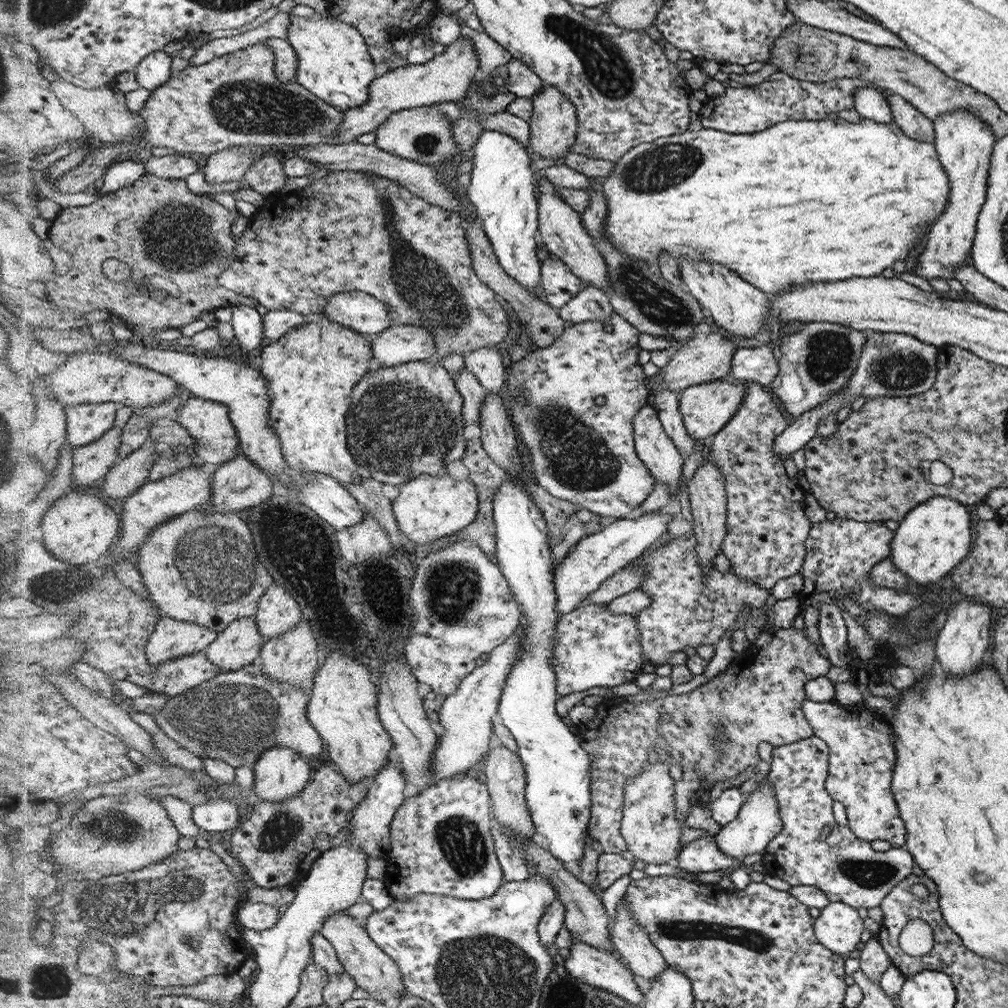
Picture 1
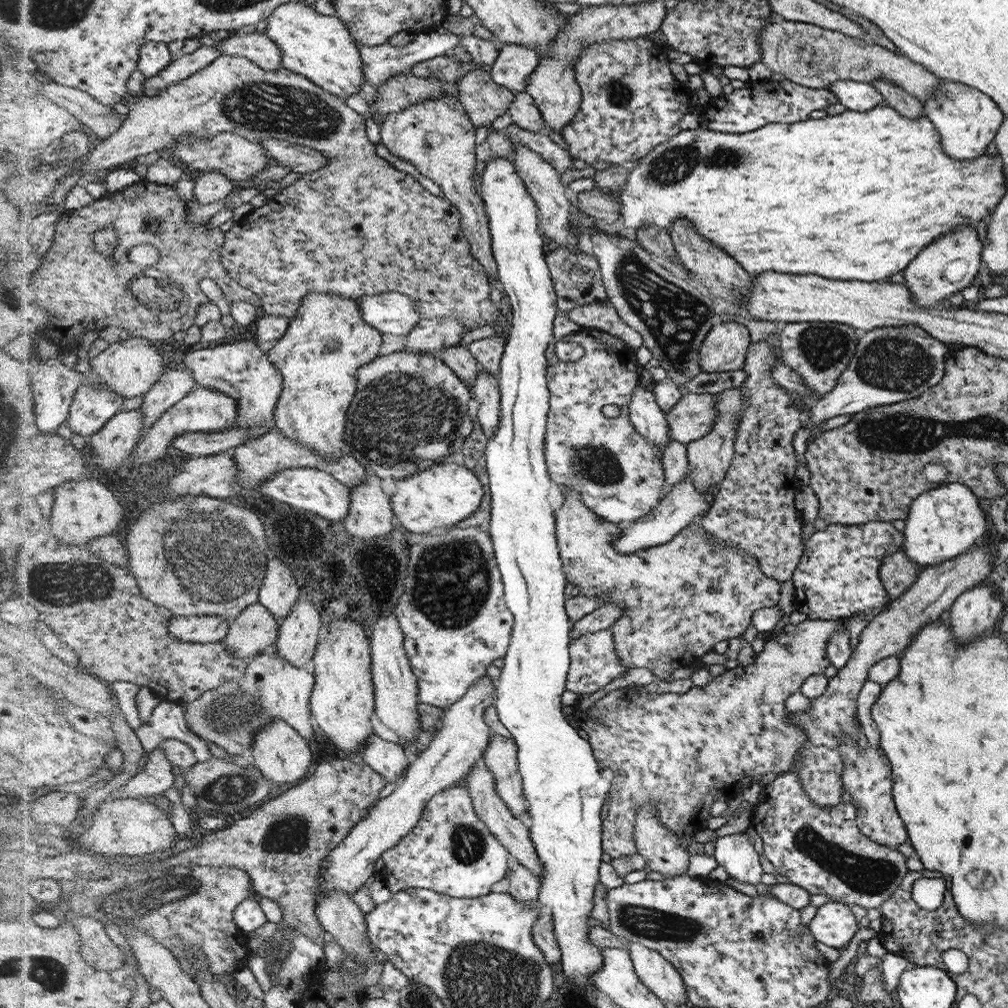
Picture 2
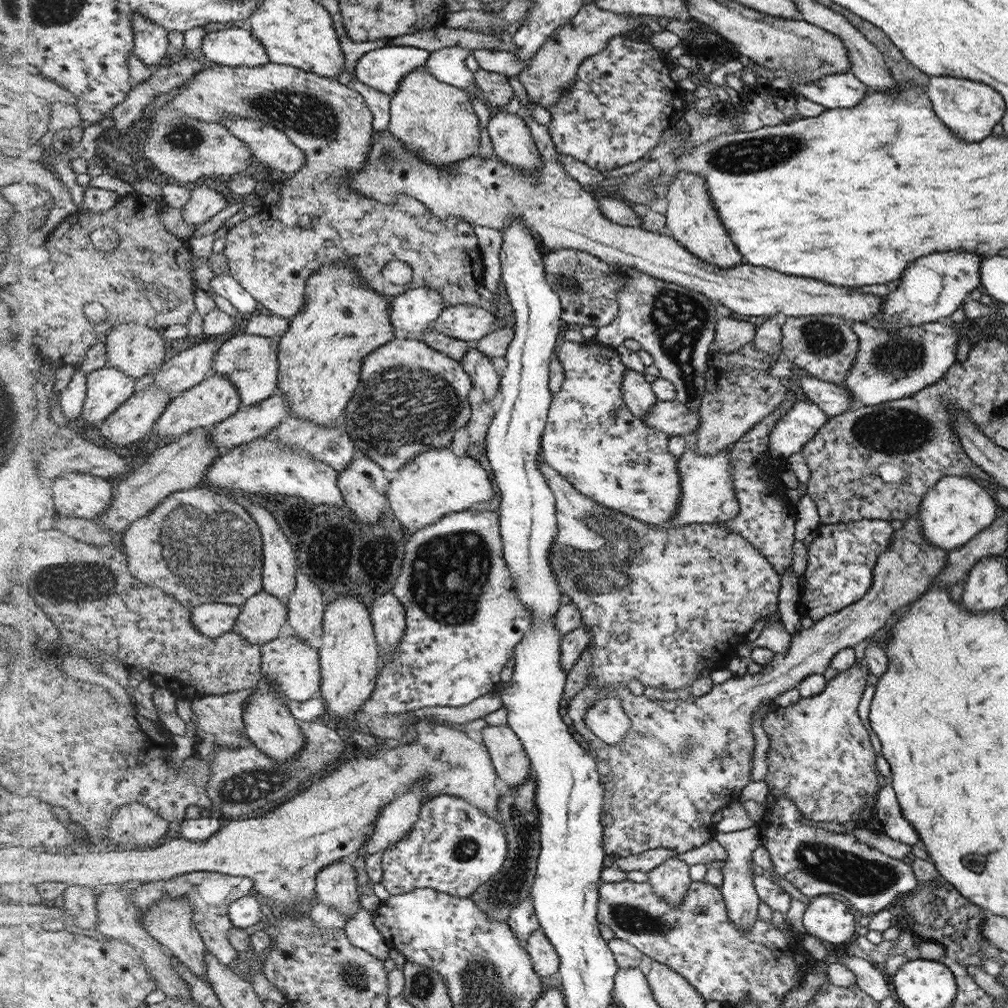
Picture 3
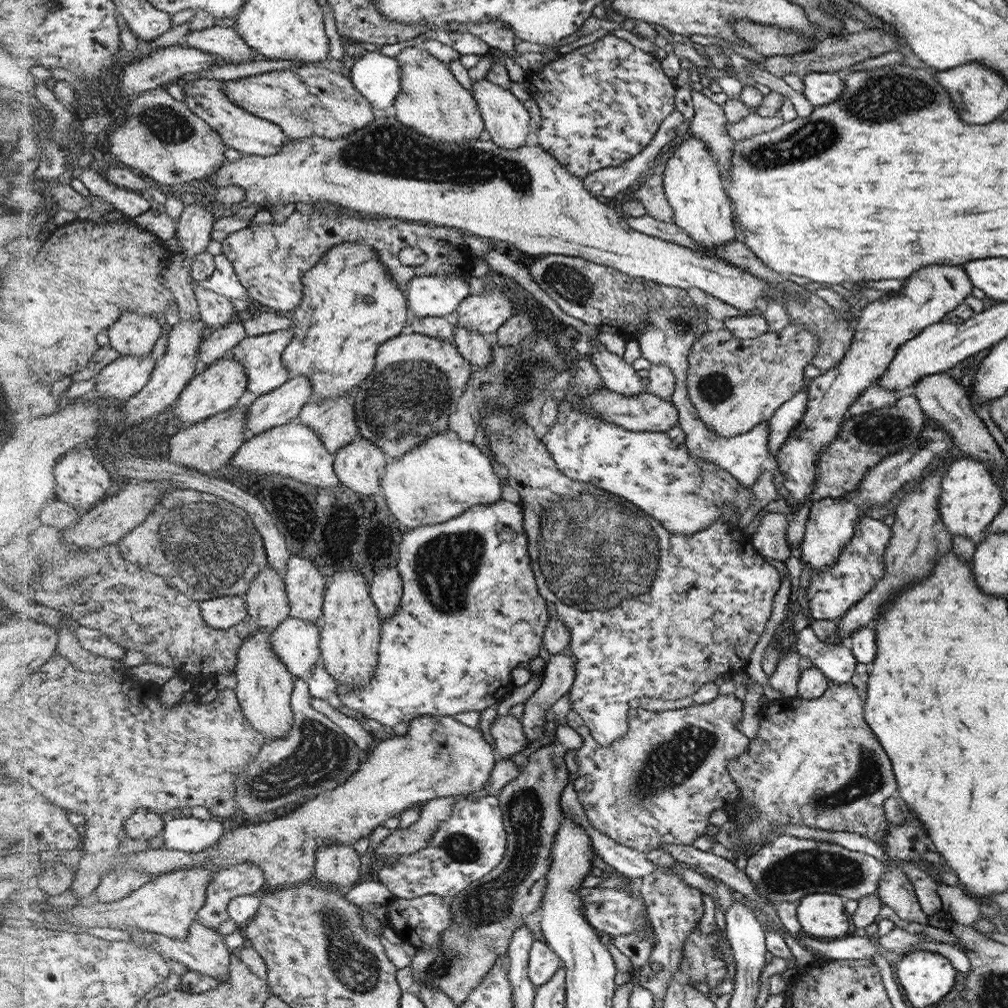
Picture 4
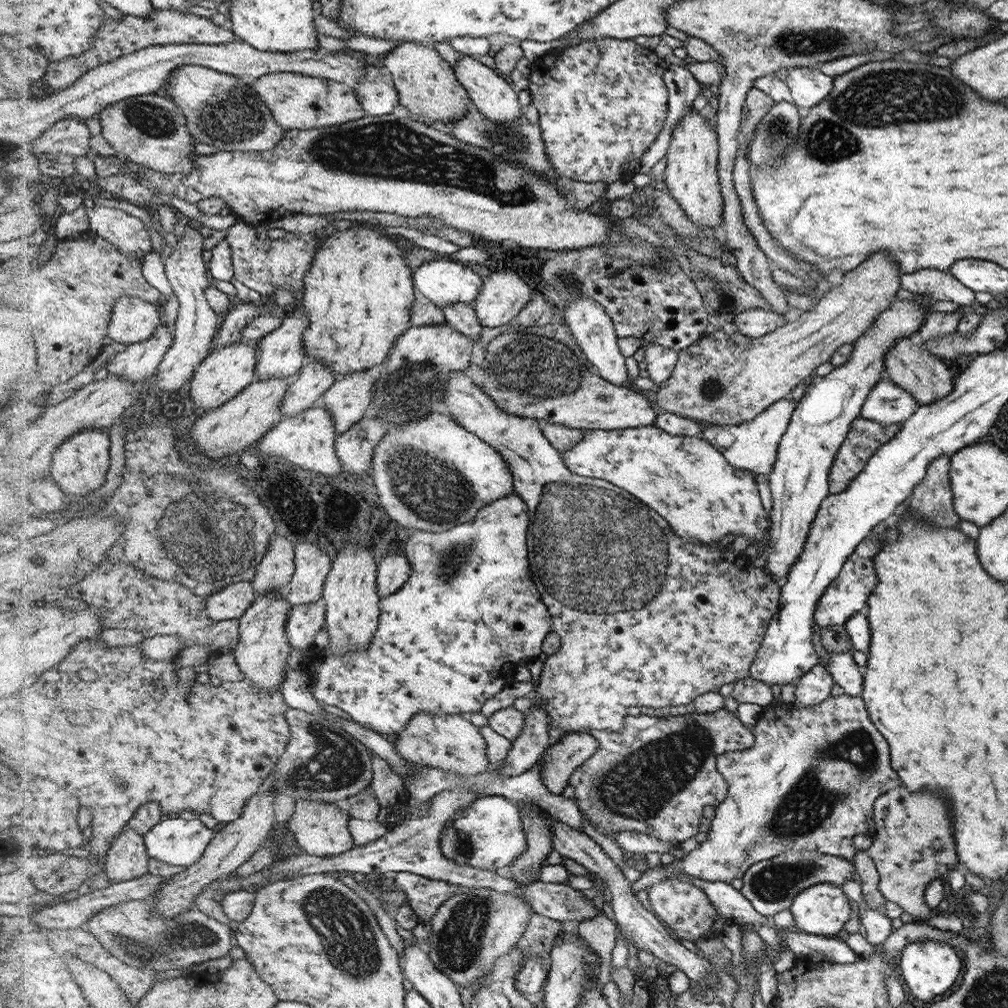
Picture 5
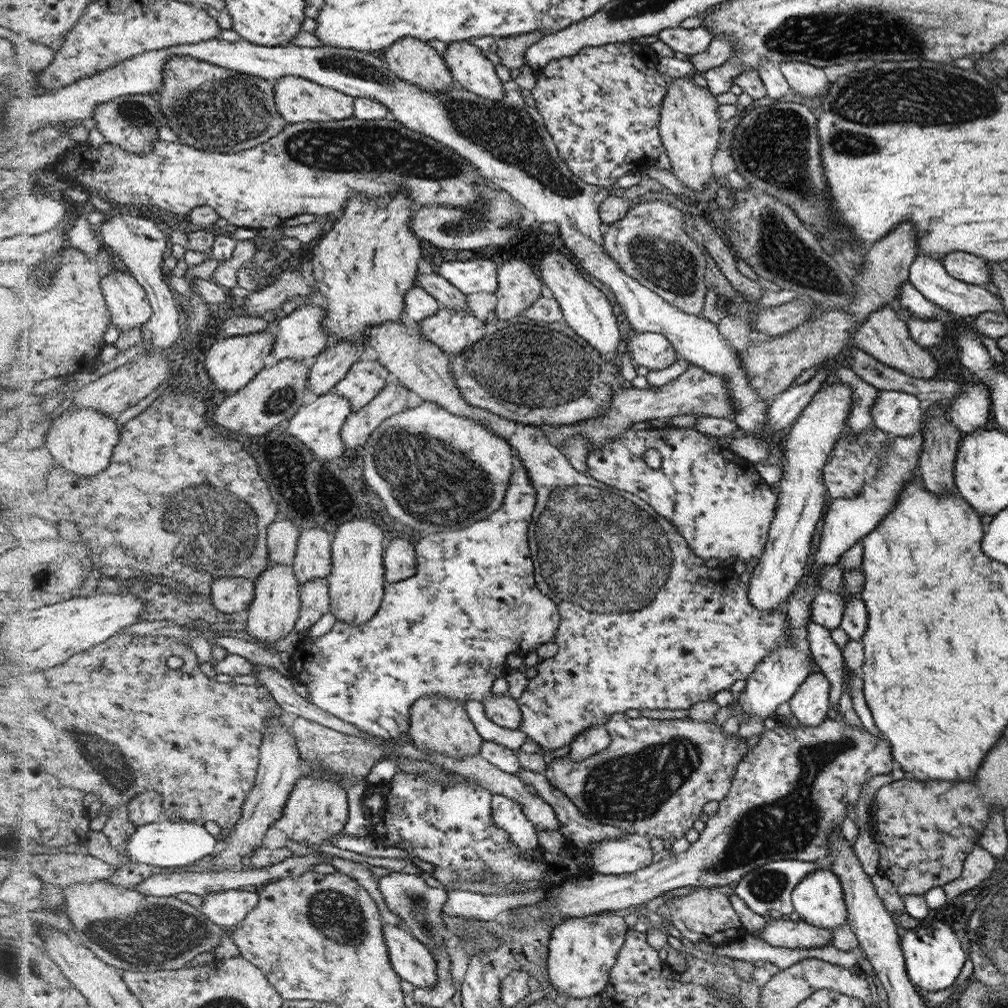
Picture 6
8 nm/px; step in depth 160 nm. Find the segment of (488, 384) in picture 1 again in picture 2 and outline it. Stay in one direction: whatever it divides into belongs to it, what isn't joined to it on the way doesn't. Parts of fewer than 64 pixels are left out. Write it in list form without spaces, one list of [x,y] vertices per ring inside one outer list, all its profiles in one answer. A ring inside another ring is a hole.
[[[495,334],[492,337],[474,340],[468,346],[470,354],[478,362],[482,372],[488,372],[490,376],[497,377],[500,372],[500,364],[503,356],[505,340]]]

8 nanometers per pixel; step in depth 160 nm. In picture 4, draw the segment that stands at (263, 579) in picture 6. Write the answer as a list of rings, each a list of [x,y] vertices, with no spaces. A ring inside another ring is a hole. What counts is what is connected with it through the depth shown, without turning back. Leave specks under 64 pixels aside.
[[[259,628],[258,632],[248,638],[240,651],[236,673],[239,699],[252,724],[266,733],[270,740],[284,738],[294,726],[294,713],[290,705],[294,676],[288,670],[287,664],[272,650],[271,632]]]

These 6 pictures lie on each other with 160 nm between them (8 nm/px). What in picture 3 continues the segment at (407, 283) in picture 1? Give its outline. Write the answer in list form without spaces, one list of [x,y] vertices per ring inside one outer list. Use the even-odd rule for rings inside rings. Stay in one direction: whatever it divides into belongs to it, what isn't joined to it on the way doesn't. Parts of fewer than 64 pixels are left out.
[[[214,62],[211,67],[204,69],[190,82],[183,85],[183,88],[175,95],[171,103],[187,117],[199,118],[200,120],[209,123],[225,124],[225,120],[232,115],[238,115],[242,118],[263,120],[266,124],[275,126],[282,130],[282,132],[287,133],[290,140],[302,149],[307,157],[304,170],[294,173],[292,179],[283,182],[284,187],[282,187],[279,192],[280,202],[278,203],[278,207],[266,205],[262,211],[250,217],[246,222],[229,229],[226,238],[225,255],[229,258],[232,269],[231,275],[234,278],[237,278],[238,282],[241,282],[244,285],[244,288],[247,288],[259,300],[259,303],[263,304],[272,312],[272,314],[284,318],[291,318],[296,315],[300,308],[303,307],[303,303],[306,302],[307,280],[310,279],[312,274],[315,274],[320,267],[332,263],[350,265],[370,288],[373,288],[376,292],[379,292],[388,298],[415,288],[430,287],[431,289],[437,290],[443,296],[447,306],[455,304],[483,306],[480,304],[480,296],[478,296],[476,288],[484,282],[484,280],[482,280],[482,272],[485,272],[485,268],[482,268],[482,258],[480,258],[480,250],[478,250],[478,242],[476,242],[474,230],[468,226],[466,220],[463,221],[462,219],[454,218],[453,216],[440,220],[439,216],[436,216],[434,212],[431,212],[423,201],[416,200],[415,197],[406,196],[405,194],[400,194],[395,204],[385,205],[377,200],[367,198],[366,196],[363,196],[363,194],[355,192],[355,188],[351,188],[351,176],[355,175],[356,171],[362,171],[364,166],[366,166],[367,152],[371,151],[372,144],[375,143],[374,132],[376,131],[374,127],[374,113],[368,108],[367,101],[364,100],[364,97],[359,92],[356,92],[356,89],[341,84],[337,78],[331,79],[320,76],[316,73],[306,72],[304,69],[299,69],[287,64],[270,62],[264,66],[252,68],[249,66],[226,66],[225,64]],[[393,260],[401,260],[412,268],[412,280],[410,280],[408,284],[398,286],[397,284],[391,283],[383,276],[385,264]]]

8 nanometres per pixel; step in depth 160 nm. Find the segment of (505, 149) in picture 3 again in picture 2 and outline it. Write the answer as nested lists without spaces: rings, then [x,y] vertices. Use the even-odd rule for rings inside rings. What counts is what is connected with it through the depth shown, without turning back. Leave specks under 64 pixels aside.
[[[514,144],[514,149],[516,150],[510,154],[509,158],[514,161],[515,168],[518,169],[527,191],[531,193],[540,209],[541,230],[545,232],[545,236],[552,240],[554,248],[560,244],[562,248],[575,251],[578,249],[578,234],[575,232],[574,225],[571,224],[570,206],[572,204],[564,193],[566,183],[561,180],[559,172],[551,164],[548,164],[541,154],[532,152],[524,144]]]

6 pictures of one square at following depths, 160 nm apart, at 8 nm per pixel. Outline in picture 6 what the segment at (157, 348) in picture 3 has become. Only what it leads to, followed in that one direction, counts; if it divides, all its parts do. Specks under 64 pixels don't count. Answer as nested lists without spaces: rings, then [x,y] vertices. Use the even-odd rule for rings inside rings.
[[[118,263],[116,268],[103,280],[103,289],[113,314],[113,322],[124,332],[132,328],[144,328],[151,322],[155,308],[147,288],[134,276],[134,273],[124,263]]]

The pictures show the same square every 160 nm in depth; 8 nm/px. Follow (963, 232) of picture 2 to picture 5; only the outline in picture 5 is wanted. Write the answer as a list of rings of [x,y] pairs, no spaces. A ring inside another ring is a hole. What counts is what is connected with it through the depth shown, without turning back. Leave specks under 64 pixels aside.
[[[917,294],[922,297],[922,303],[896,299],[888,310],[885,310],[875,319],[873,325],[868,328],[860,339],[853,344],[851,359],[843,366],[836,367],[826,377],[813,376],[807,384],[805,393],[800,398],[800,402],[795,404],[793,417],[790,420],[786,432],[782,435],[777,446],[777,455],[771,472],[768,474],[770,479],[770,491],[773,496],[773,506],[769,513],[770,539],[768,546],[763,552],[763,558],[766,560],[765,568],[771,572],[773,580],[785,581],[786,576],[790,574],[791,568],[795,566],[810,535],[812,523],[815,522],[819,508],[823,500],[830,494],[830,470],[839,448],[843,446],[844,439],[847,438],[848,431],[851,430],[851,424],[862,415],[863,405],[867,401],[867,396],[875,389],[876,384],[884,380],[887,372],[888,352],[896,348],[902,340],[910,337],[916,339],[915,335],[919,326],[929,312],[929,308],[936,300]]]

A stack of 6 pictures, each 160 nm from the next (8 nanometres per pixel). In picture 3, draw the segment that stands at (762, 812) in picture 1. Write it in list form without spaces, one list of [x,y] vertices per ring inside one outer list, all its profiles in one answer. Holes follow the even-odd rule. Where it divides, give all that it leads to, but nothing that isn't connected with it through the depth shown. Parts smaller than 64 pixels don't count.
[[[758,824],[746,830],[738,830],[738,832],[728,832],[728,834],[720,833],[716,830],[713,834],[713,840],[720,843],[726,852],[726,861],[722,867],[723,881],[722,894],[727,902],[727,912],[730,912],[731,920],[739,925],[739,928],[751,928],[758,916],[759,897],[756,895],[756,887],[754,887],[752,870],[753,854],[756,848],[763,846],[763,837],[759,832]]]

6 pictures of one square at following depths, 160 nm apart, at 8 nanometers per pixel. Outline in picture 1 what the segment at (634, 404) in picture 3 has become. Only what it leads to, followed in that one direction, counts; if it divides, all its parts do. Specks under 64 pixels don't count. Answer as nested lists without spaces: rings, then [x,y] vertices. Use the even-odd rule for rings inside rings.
[[[650,405],[636,415],[634,435],[635,448],[643,463],[651,469],[656,483],[664,484],[672,495],[677,495],[684,459],[676,448],[675,441],[667,435],[656,410]]]

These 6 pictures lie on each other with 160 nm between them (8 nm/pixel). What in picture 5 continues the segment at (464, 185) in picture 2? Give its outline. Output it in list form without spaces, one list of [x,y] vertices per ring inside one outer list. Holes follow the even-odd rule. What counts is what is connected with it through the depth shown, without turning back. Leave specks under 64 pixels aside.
[[[404,42],[395,46],[384,59],[384,66],[390,70],[392,84],[399,94],[399,104],[405,106],[408,112],[416,114],[424,122],[451,123],[463,119],[467,115],[467,89],[456,80],[452,67],[440,58],[438,51],[432,50],[421,43]]]

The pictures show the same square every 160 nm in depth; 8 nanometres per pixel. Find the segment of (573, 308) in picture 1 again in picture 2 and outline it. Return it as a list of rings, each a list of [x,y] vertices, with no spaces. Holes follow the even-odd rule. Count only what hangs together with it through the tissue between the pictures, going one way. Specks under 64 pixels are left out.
[[[608,299],[605,302],[579,306],[567,312],[566,316],[581,328],[596,328],[608,332],[610,335],[616,336],[624,344],[628,344],[630,348],[637,350],[644,344],[642,335],[625,322],[622,322],[614,305]]]

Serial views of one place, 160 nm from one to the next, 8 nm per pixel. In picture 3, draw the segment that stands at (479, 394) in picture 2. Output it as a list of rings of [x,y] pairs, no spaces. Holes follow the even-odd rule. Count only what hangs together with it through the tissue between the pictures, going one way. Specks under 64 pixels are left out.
[[[472,343],[470,350],[462,358],[461,365],[466,374],[474,380],[474,386],[482,391],[485,400],[487,402],[492,400],[500,388],[500,379],[493,362],[480,350],[476,350],[476,346]]]

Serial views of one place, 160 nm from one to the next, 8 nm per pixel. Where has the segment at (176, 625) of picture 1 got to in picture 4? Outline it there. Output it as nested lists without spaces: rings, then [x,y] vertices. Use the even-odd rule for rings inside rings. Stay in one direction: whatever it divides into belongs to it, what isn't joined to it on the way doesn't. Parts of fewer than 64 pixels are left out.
[[[247,595],[206,599],[203,615],[212,628],[230,630],[251,615]]]

